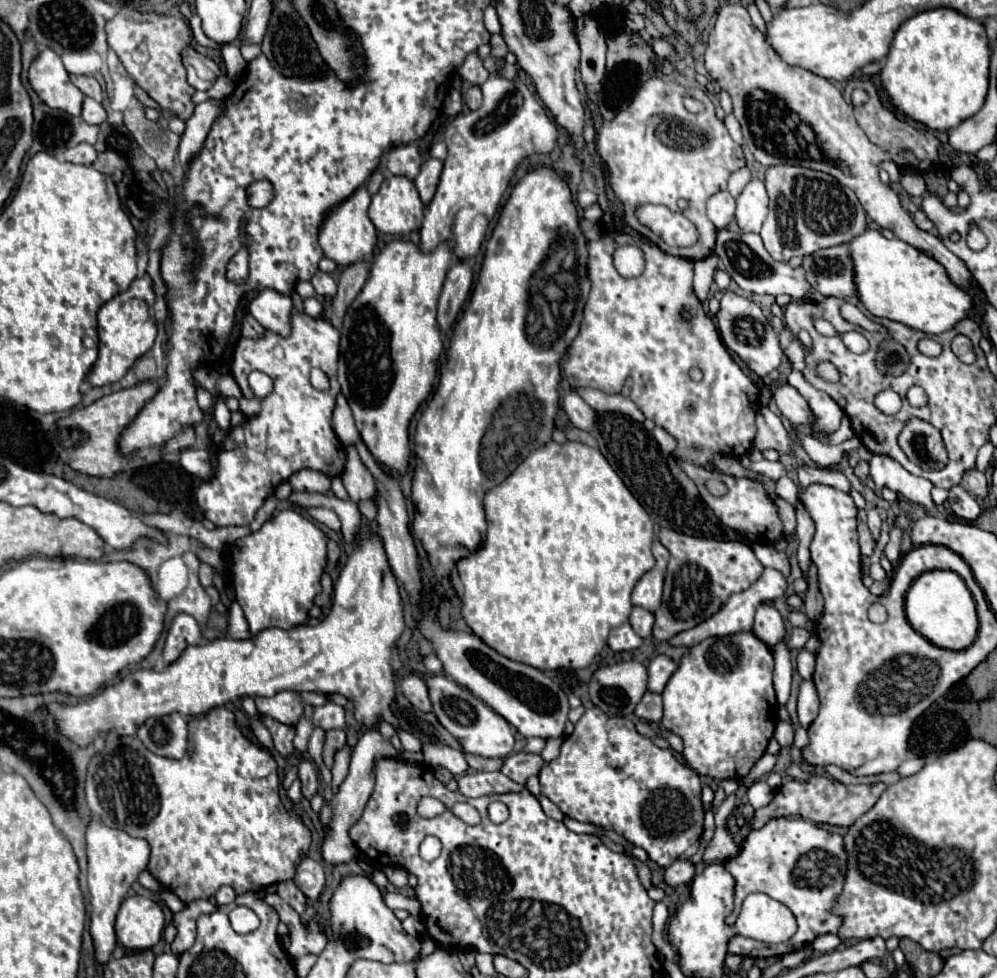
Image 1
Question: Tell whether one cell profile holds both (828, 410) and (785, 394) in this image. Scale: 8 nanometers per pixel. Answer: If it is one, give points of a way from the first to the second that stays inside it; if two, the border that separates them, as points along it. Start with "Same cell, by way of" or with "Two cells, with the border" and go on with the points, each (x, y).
Two cells, with the border (787, 382), (792, 387), (795, 387), (798, 393), (806, 399), (810, 409), (817, 417), (814, 429)

